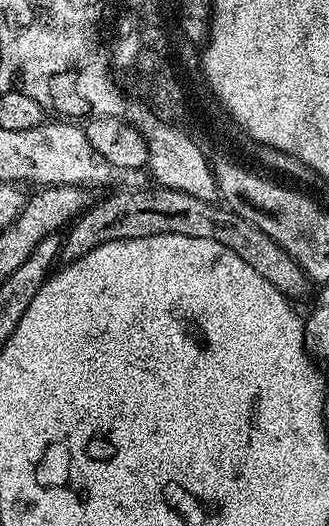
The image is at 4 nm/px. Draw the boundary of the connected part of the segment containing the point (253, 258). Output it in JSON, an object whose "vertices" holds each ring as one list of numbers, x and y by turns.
{"vertices":[[151,187,152,189,124,189,121,193,112,193,109,197,104,197,100,202,89,204,75,220,71,222,68,234,63,234,62,244,59,252,59,260,67,263,77,261,82,255,86,255,102,243,110,241,129,241,130,239,142,239,143,237,153,237,154,235,190,235,190,239,214,239,222,243,222,247,230,247,238,259,246,259,262,279,266,279,289,299,297,299,310,288,308,276,298,267,298,263,282,247,262,231,258,231,256,226,251,225,246,219,242,219,237,213,220,203,203,201,194,195,186,195,186,191,174,191,163,187]]}

